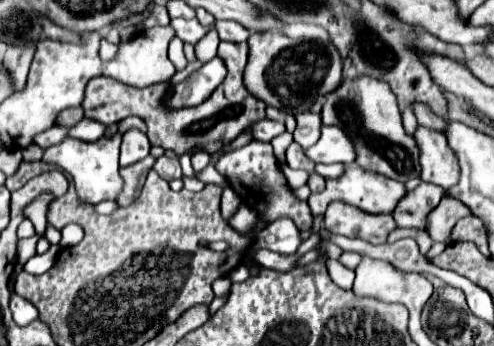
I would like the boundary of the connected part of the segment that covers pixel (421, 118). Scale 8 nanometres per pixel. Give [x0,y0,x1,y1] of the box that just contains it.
[412,102,446,132]

